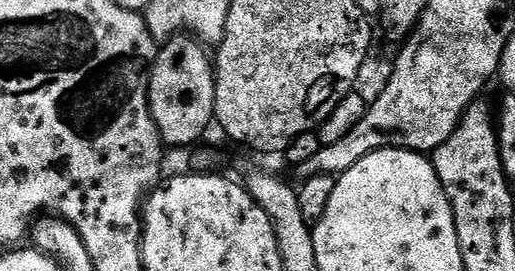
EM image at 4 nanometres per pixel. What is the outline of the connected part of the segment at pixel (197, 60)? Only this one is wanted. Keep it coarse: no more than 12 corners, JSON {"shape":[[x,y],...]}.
{"shape":[[197,38],[163,42],[148,106],[165,146],[216,116],[214,61]]}

